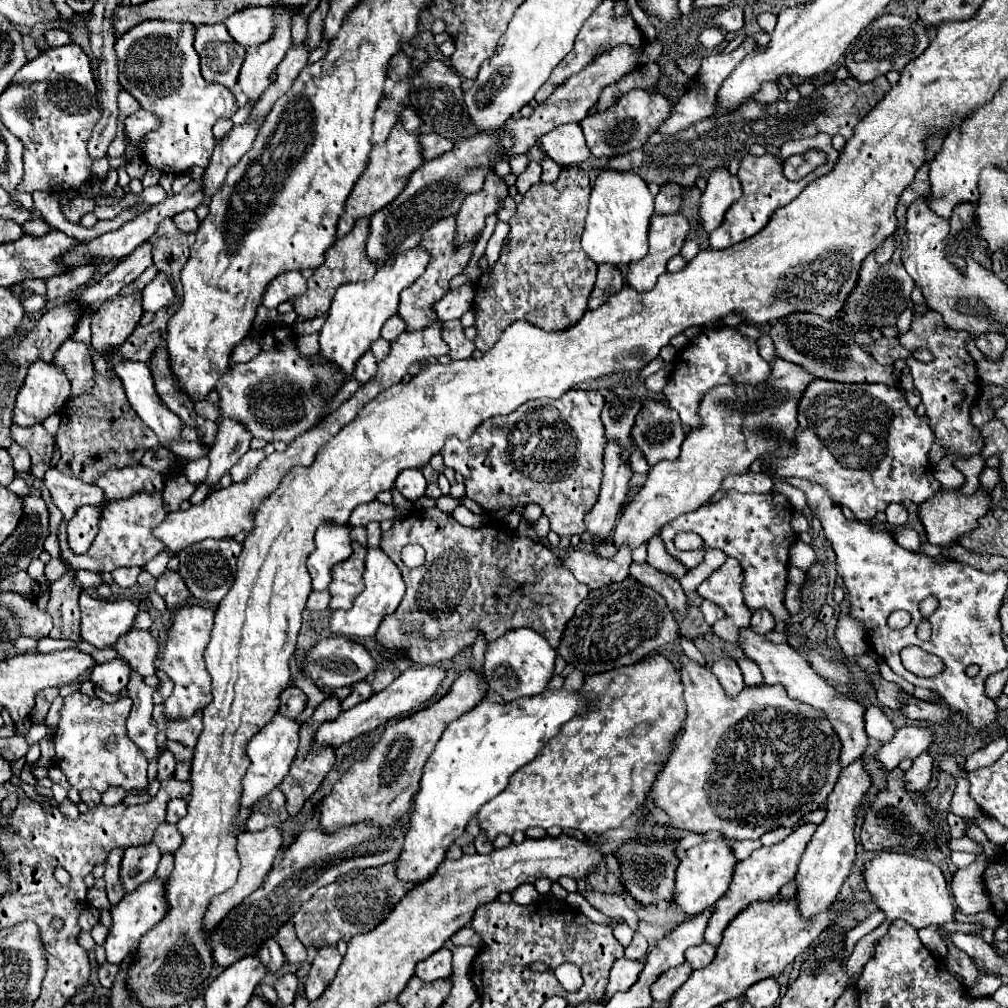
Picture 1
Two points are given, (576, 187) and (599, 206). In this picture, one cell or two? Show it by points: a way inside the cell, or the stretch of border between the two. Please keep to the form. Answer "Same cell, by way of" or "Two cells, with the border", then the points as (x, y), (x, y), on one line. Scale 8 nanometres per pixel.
Two cells, with the border (591, 186), (592, 191), (584, 222), (584, 231), (581, 235), (581, 245), (584, 252), (592, 260), (595, 260), (598, 265)

